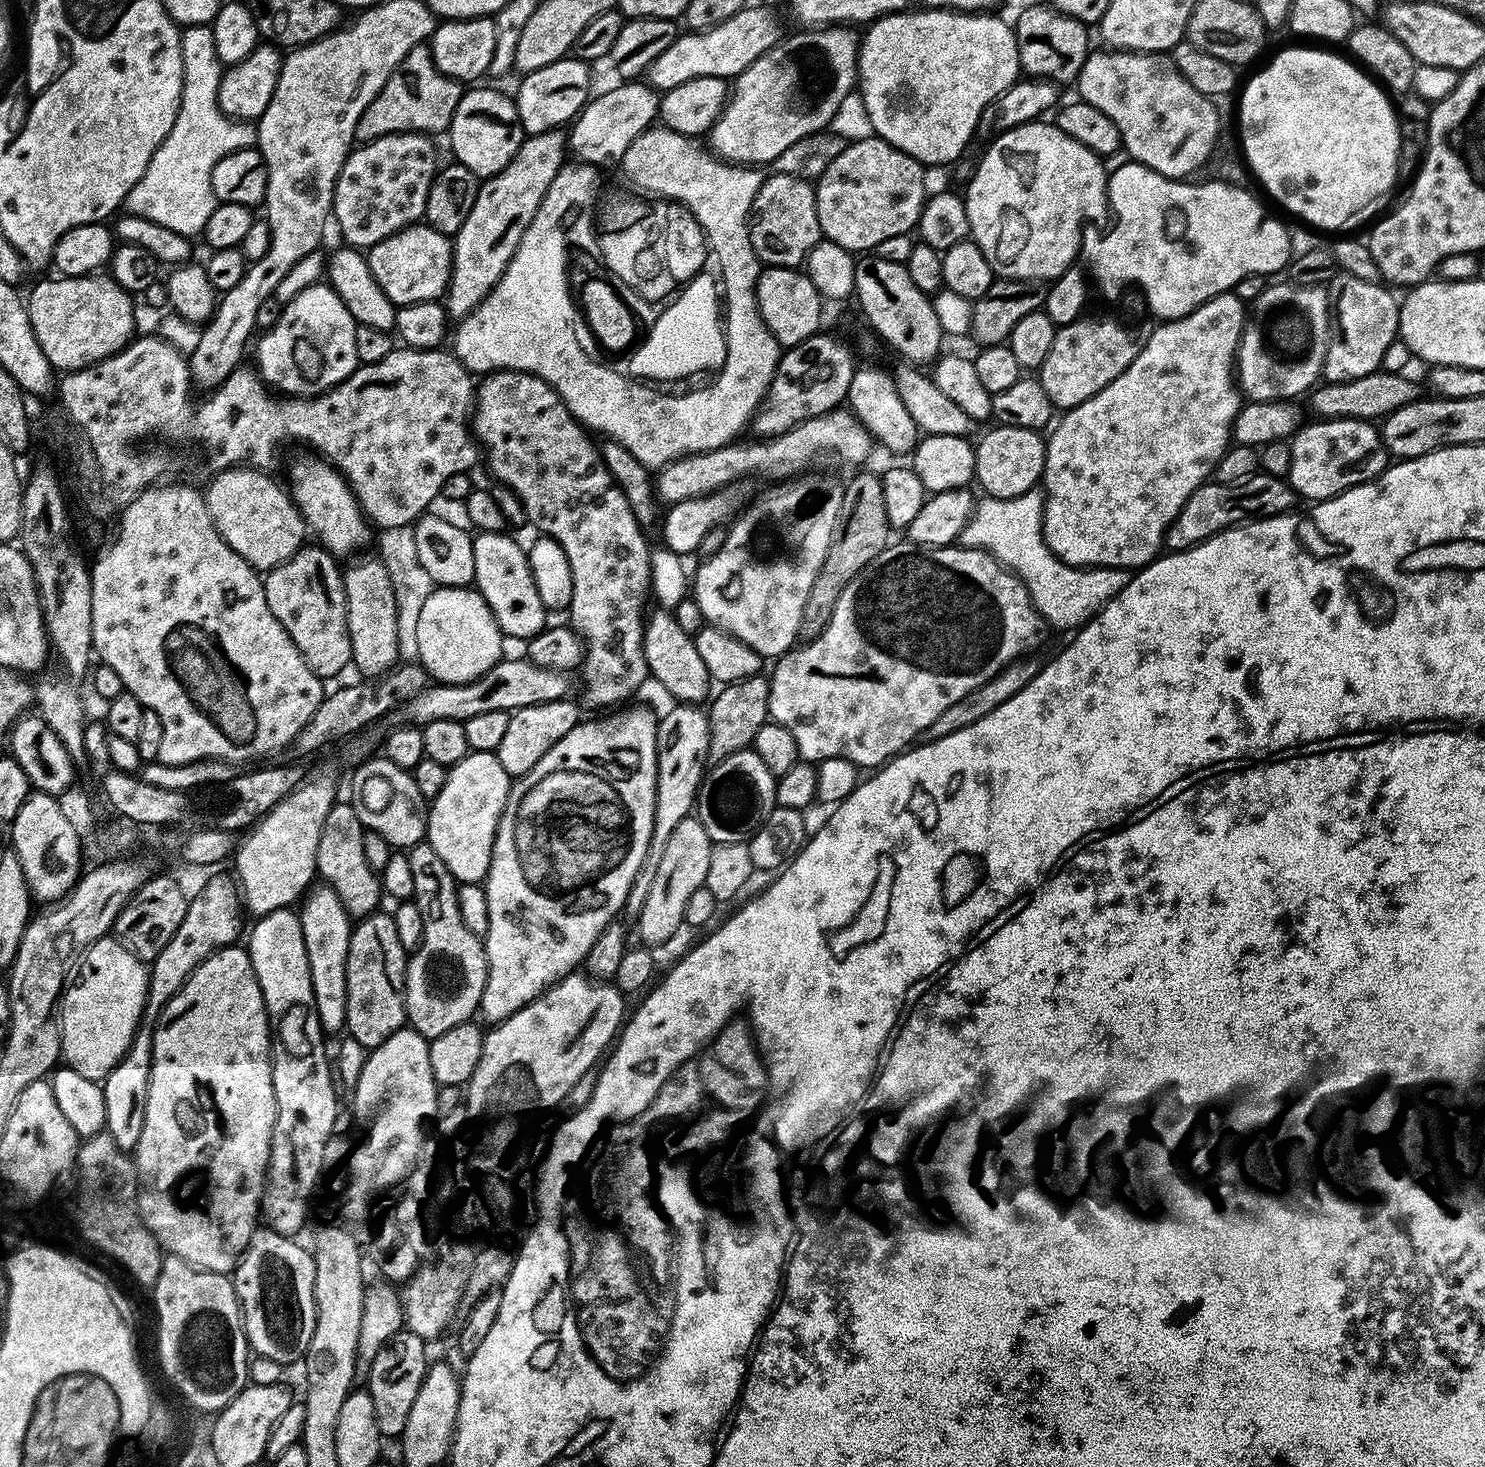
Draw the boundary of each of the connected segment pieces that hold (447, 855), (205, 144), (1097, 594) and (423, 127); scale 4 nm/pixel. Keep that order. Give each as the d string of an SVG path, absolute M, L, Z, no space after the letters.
M488 754L483 757L484 769L477 776L468 776L464 784L468 789L464 792L464 800L468 804L460 804L452 808L447 795L436 797L432 813L427 813L427 843L446 862L446 870L461 885L483 885L488 879L488 871L492 868L492 851L496 845L496 831L500 829L500 819L509 811L508 796L512 792L513 777L502 770L499 759Z
M193 29L183 31L184 94L178 122L174 122L174 130L170 130L164 145L154 154L142 182L128 195L126 205L131 215L189 238L199 237L217 210L218 201L212 189L214 166L218 166L222 158L243 148L256 148L258 144L258 132L251 123L225 116L217 98L218 87L211 87L209 92L192 92L192 80L201 80L204 84L212 80L210 65L192 68L193 36L196 36Z
M1039 491L1013 500L984 498L964 529L962 544L992 553L1004 568L1016 573L1030 592L1032 606L1051 627L1077 631L1128 587L1130 576L1127 571L1115 568L1081 570L1057 560L1044 538L1045 511L1046 500Z
M421 46L410 50L402 66L398 66L390 82L386 82L382 94L378 94L366 114L362 114L356 131L357 141L367 142L383 136L397 136L403 132L447 133L452 127L458 102L462 102L465 91L465 85L461 81L447 76L438 68L431 47Z

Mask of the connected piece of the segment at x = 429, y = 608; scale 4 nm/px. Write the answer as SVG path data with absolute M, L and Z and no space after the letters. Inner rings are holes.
M437 588L432 597L426 602L425 609L418 623L418 660L424 672L431 681L446 684L448 688L459 688L471 684L491 671L502 659L502 644L496 634L490 634L486 630L479 632L478 637L474 634L466 634L460 637L460 622L489 622L493 623L495 616L490 610L489 604L478 590L469 588Z

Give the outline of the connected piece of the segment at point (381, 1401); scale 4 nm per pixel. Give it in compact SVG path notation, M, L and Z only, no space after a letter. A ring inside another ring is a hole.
M404 1330L371 1360L366 1391L374 1398L374 1414L378 1414L381 1436L403 1437L406 1425L410 1423L410 1414L414 1411L414 1402L418 1402L418 1394L428 1377L428 1348L424 1339Z

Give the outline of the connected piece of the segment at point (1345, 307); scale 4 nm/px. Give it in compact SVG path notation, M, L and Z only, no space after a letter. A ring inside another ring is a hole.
M1347 274L1337 275L1336 279L1332 281L1330 285L1330 291L1336 295L1336 320L1334 316L1334 328L1336 324L1336 341L1333 339L1328 345L1328 357L1326 358L1326 366L1324 367L1323 379L1329 383L1349 382L1351 380L1366 378L1368 375L1372 375L1375 372L1381 371L1384 366L1384 359L1386 358L1386 350L1390 350L1390 346L1396 341L1400 335L1400 310L1402 307L1401 301L1396 300L1397 293L1389 290L1383 283L1377 282L1376 280L1363 280L1357 276L1349 276Z

